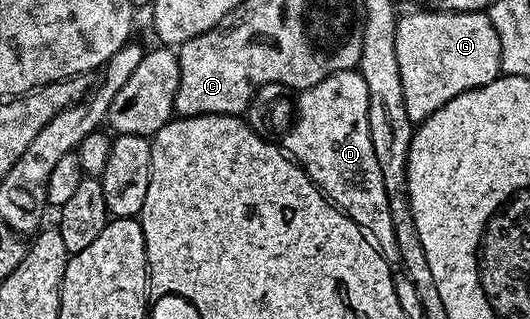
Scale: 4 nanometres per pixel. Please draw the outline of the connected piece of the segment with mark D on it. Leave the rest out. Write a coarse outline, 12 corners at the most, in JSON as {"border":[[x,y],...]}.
{"border":[[363,79],[298,92],[281,146],[400,262]]}

